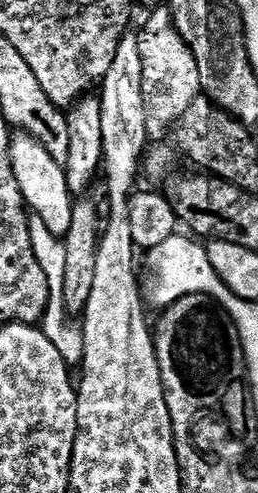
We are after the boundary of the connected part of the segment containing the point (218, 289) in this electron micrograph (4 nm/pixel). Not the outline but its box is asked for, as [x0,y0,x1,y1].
[143,232,231,308]

